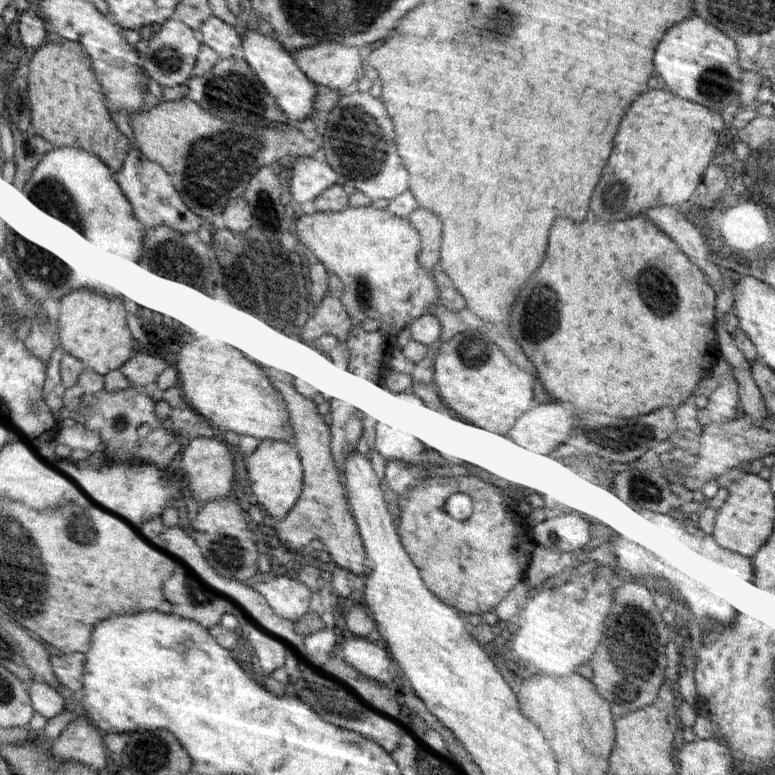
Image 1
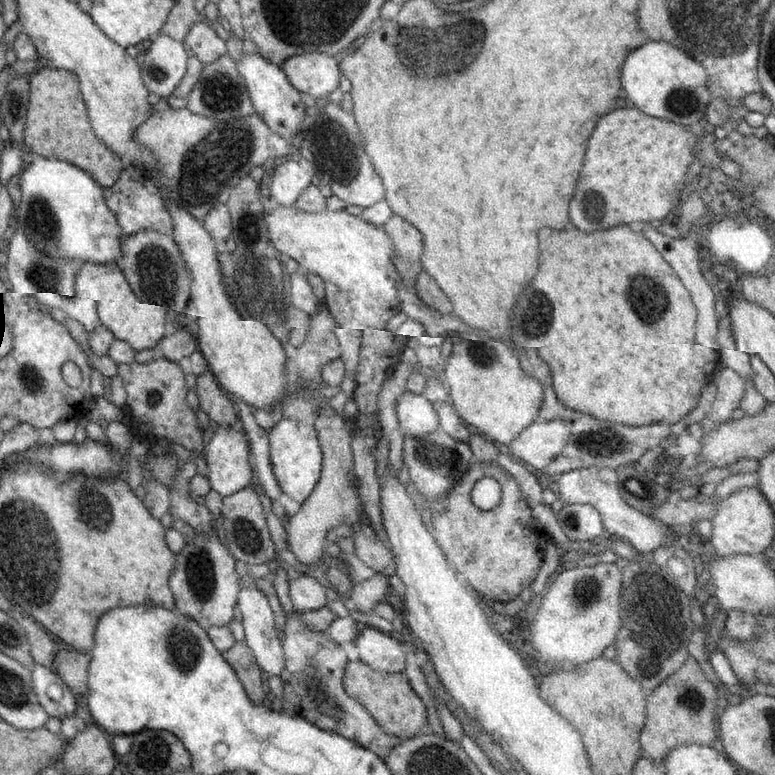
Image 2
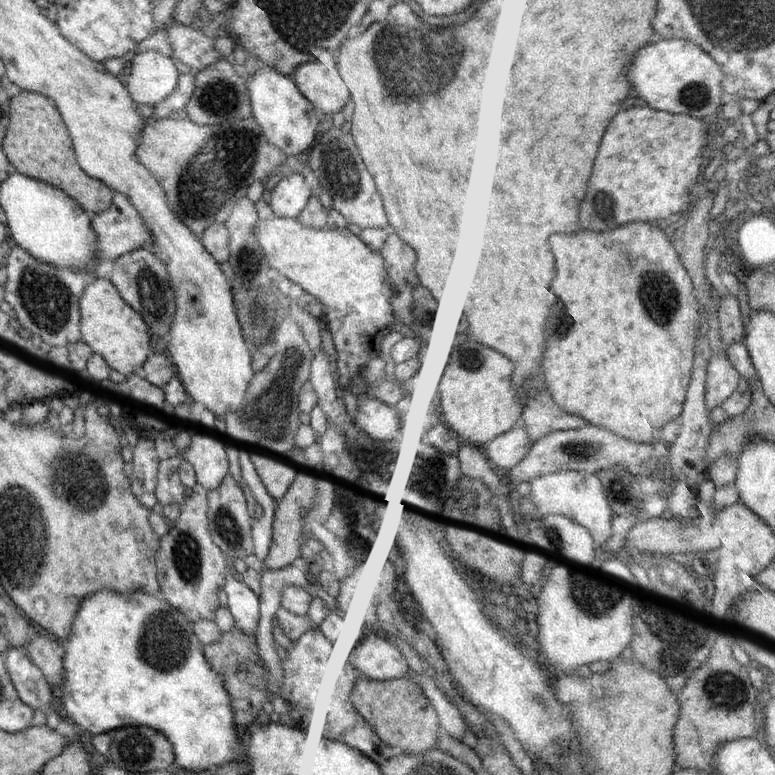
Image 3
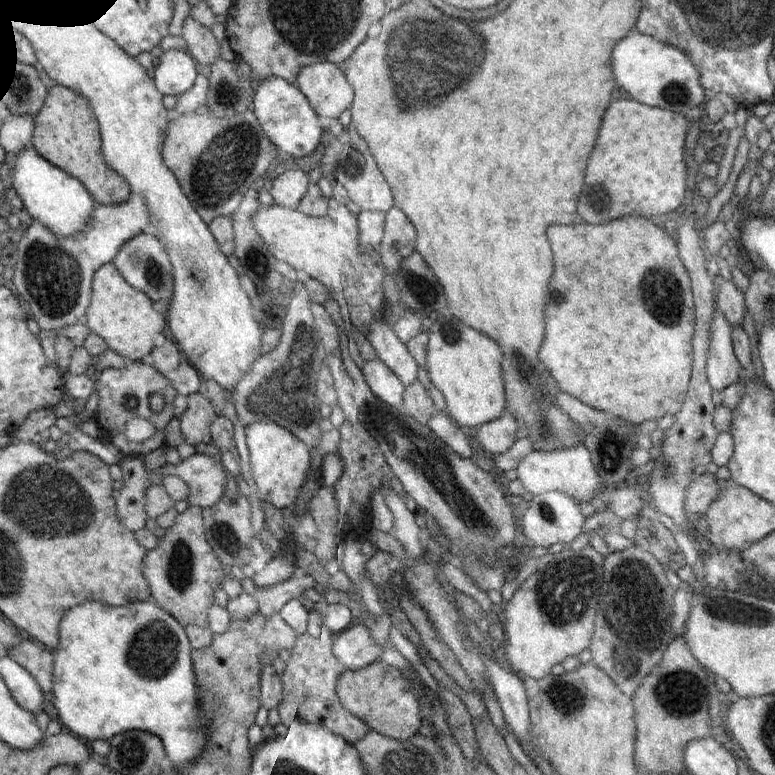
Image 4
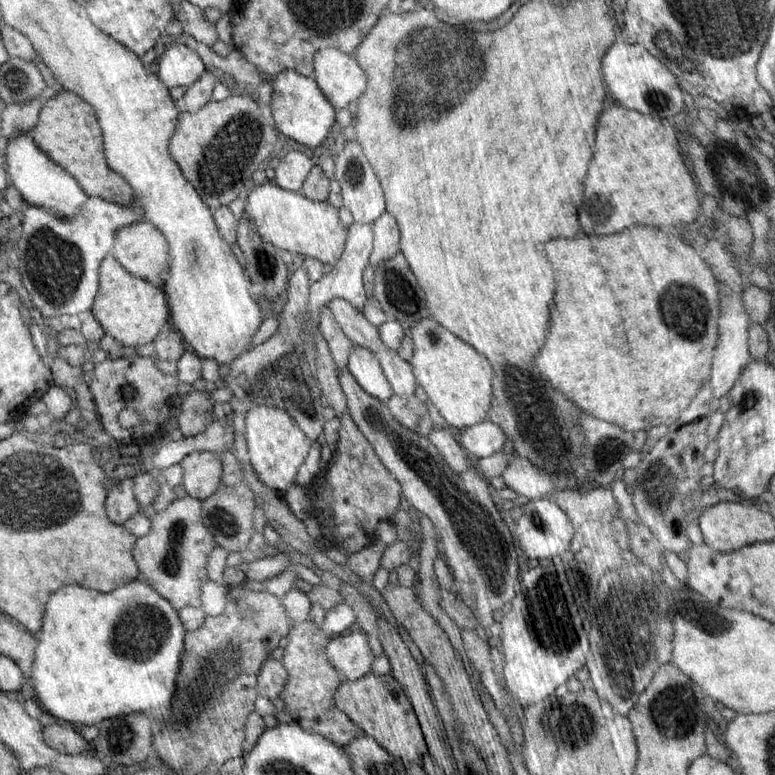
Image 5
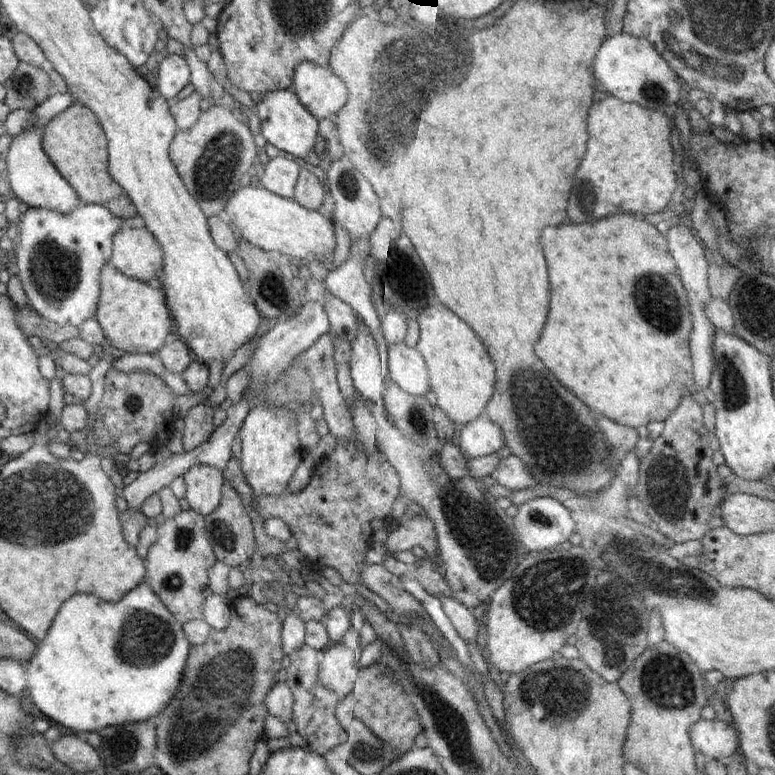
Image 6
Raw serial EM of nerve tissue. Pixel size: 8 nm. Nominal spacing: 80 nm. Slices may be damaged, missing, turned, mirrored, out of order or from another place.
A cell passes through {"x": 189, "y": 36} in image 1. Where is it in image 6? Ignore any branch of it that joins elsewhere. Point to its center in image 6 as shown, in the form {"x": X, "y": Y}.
{"x": 173, "y": 74}

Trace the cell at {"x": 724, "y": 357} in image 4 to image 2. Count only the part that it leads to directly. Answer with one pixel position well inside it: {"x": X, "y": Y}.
{"x": 731, "y": 387}

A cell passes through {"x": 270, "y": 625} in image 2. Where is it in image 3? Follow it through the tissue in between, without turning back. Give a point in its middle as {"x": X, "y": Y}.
{"x": 243, "y": 605}

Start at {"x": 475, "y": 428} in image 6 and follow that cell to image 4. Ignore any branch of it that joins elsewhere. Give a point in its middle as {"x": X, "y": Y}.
{"x": 495, "y": 437}

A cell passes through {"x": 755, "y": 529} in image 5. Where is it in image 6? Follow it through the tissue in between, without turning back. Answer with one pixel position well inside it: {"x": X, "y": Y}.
{"x": 747, "y": 515}

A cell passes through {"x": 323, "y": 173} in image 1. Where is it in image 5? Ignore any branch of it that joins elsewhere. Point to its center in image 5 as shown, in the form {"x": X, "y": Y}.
{"x": 292, "y": 173}

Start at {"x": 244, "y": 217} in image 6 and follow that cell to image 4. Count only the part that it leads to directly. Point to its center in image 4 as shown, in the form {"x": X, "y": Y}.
{"x": 325, "y": 249}

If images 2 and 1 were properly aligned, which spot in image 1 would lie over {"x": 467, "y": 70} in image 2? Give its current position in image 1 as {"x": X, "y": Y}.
{"x": 504, "y": 52}

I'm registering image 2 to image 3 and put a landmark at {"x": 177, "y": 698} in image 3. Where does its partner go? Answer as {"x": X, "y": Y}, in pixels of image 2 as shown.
{"x": 186, "y": 698}

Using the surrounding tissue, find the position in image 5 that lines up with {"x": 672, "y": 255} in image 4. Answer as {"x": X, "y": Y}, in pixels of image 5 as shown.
{"x": 697, "y": 268}

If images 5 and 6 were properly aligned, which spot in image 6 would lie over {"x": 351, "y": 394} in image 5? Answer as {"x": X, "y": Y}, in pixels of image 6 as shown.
{"x": 351, "y": 408}

